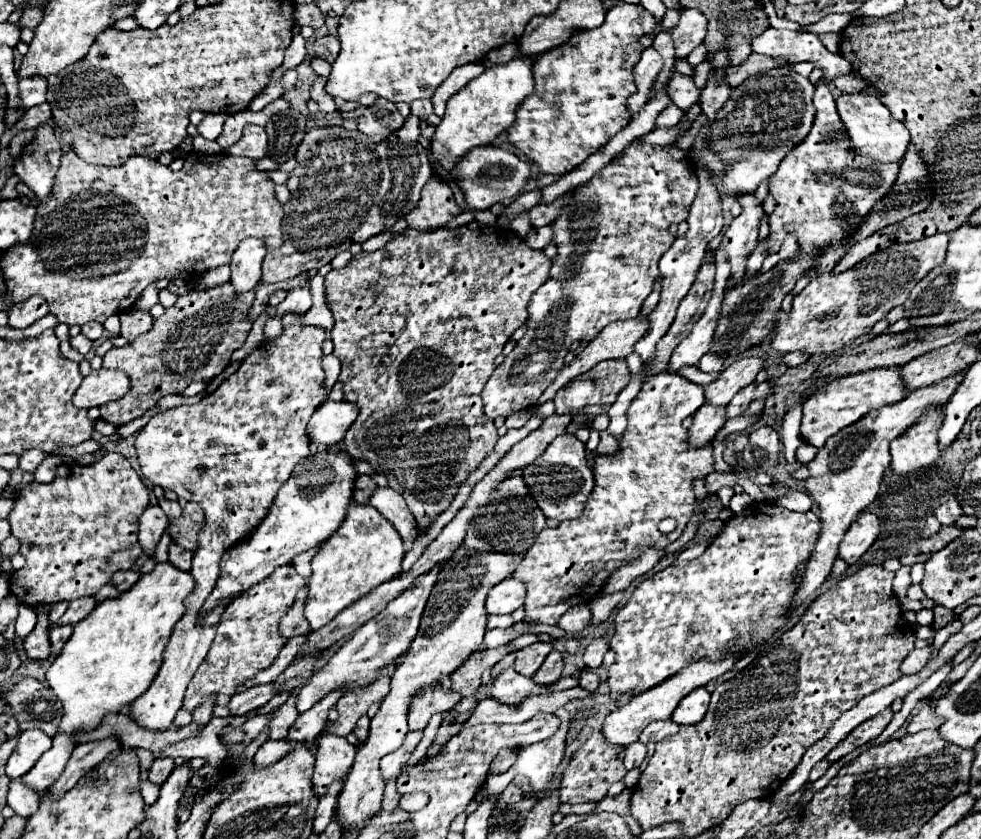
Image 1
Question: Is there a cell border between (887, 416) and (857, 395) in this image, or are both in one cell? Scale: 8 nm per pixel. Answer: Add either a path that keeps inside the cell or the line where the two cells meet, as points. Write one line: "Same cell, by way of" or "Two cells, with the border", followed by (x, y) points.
Two cells, with the border (827, 441), (830, 437), (836, 435), (838, 431), (861, 420), (872, 409), (879, 409), (884, 405), (901, 401), (906, 397), (907, 391)

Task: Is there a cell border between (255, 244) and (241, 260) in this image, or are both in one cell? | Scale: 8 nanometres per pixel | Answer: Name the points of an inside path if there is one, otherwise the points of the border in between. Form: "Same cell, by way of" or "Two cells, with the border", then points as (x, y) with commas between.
Same cell, by way of (245, 250)

